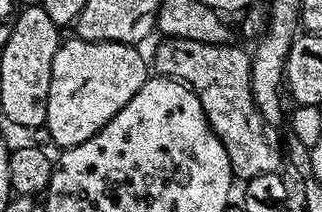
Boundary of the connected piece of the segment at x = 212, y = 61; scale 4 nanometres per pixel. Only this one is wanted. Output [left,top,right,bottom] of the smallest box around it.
[152,38,282,182]

